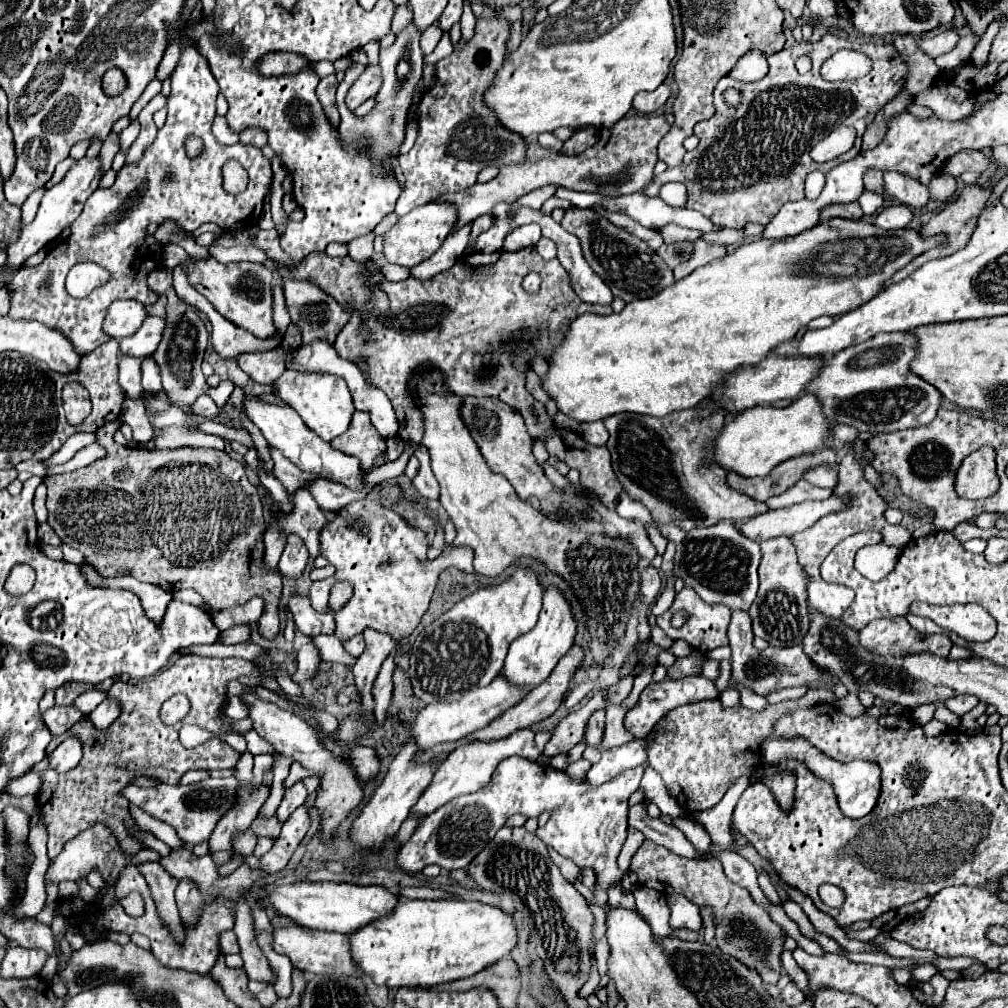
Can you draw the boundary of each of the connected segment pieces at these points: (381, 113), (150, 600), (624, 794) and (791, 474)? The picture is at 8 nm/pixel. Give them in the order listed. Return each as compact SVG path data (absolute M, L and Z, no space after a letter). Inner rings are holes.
M409 23L401 33L397 33L397 39L393 45L381 49L379 65L383 69L383 87L375 97L377 99L375 109L365 117L355 117L353 111L349 111L345 107L345 97L350 86L366 67L353 62L352 68L345 72L344 79L337 88L337 107L340 114L339 131L341 131L341 139L347 149L353 147L353 143L357 143L357 139L361 139L361 133L369 135L369 139L373 139L373 159L377 157L377 151L381 151L385 155L385 163L389 163L389 167L391 167L389 153L401 145L407 111L409 111L411 103L419 97L419 93L415 93L415 85L421 79L421 71L423 71L423 53L419 49L419 39L421 39L421 31L413 23Z
M81 567L85 571L85 577L89 579L89 585L95 587L113 587L113 589L129 589L139 595L141 605L145 609L145 615L153 619L153 623L159 627L167 609L167 603L173 599L171 593L167 593L161 587L155 587L151 583L141 583L133 577L103 577L99 571L93 571L93 567Z
M517 755L507 757L497 765L491 781L483 789L461 795L433 811L433 815L427 815L417 825L411 839L399 847L395 865L411 875L431 863L447 871L465 869L485 845L493 841L495 833L513 813L533 817L543 811L553 811L546 825L536 830L536 835L575 865L593 869L599 887L607 891L619 885L625 875L617 867L617 857L627 839L627 803L631 793L637 791L641 777L643 767L633 767L617 775L617 779L593 789L587 781L575 781L565 771L549 765L539 765Z
M825 447L817 453L791 457L785 463L779 463L769 477L761 477L761 479L741 479L741 475L727 473L727 485L737 493L743 493L757 501L767 501L769 497L781 495L787 489L791 489L803 477L805 471L817 465L835 465L835 449Z

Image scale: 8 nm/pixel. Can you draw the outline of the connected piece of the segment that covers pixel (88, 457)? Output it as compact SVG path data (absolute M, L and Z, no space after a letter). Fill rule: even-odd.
M93 443L79 450L67 463L47 467L45 478L55 474L73 472L84 468L94 461L105 457L106 450L97 443Z

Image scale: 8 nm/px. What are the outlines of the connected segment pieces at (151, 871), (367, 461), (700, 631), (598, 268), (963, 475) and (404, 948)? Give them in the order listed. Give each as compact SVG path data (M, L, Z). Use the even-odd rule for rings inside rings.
M147 861L137 865L137 869L141 871L141 875L147 879L151 895L155 897L157 903L157 911L163 917L165 925L169 927L169 931L177 937L183 939L183 927L181 927L181 917L175 905L175 887L177 887L177 879L173 879L157 861Z
M359 411L353 415L349 429L331 443L333 449L357 457L363 469L367 469L385 451L385 439L381 439L377 429L371 425L369 415Z
M683 587L683 589L675 595L673 605L671 605L663 615L657 617L657 625L659 625L659 627L661 627L671 639L683 639L683 641L687 641L691 647L695 647L697 651L701 651L701 653L709 653L709 651L713 651L715 647L723 647L723 645L727 645L729 615L731 615L729 607L725 607L725 605L709 605L709 603L705 603L705 601L703 601L703 599L691 589L691 587ZM679 609L689 611L691 617L689 617L689 621L687 621L681 629L673 629L671 623L669 623L669 619L671 619L671 615L677 613Z
M591 209L567 211L561 221L561 227L573 233L581 241L581 251L583 251L585 261L605 281L605 285L613 291L613 295L621 297L625 303L653 297L665 287L675 283L673 271L663 263L663 259L655 251L647 247L645 241L641 241L635 235L629 235L625 229L611 225L607 219L599 217ZM585 235L589 235L589 239L585 239Z
M981 447L967 455L955 475L955 493L963 499L991 497L999 489L995 473L995 449Z
M401 899L389 915L359 927L349 935L351 959L375 985L433 987L471 977L509 955L517 943L513 919L497 907L477 901L407 901Z

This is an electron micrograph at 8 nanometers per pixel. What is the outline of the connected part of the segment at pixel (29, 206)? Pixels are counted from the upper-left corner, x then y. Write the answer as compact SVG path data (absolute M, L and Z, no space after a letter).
M41 187L41 189L33 191L33 195L23 203L23 207L21 207L21 223L23 225L27 225L35 219L35 213L37 213L37 207L39 207L39 201L41 201L43 193L45 193L45 189Z

